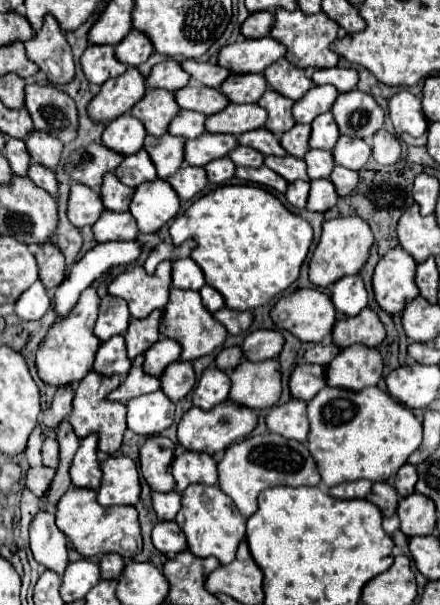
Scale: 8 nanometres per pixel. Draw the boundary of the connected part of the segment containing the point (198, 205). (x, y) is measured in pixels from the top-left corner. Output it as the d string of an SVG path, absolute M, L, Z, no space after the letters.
M220 186L200 196L182 216L170 224L170 236L174 244L184 240L196 240L196 248L190 258L202 268L206 284L216 288L230 310L254 310L256 306L268 304L276 294L284 292L300 274L300 266L312 244L312 226L292 214L276 196L258 186Z

